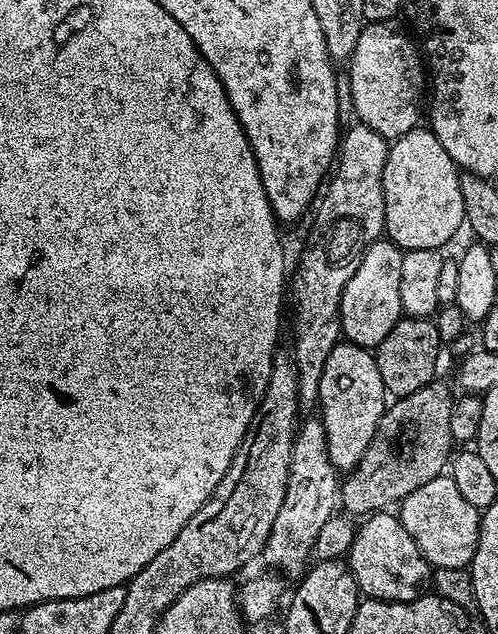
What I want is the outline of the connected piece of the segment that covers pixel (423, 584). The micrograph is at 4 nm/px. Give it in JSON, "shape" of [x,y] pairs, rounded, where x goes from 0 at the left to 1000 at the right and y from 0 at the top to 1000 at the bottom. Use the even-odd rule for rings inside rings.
{"shape":[[[791,806],[747,808],[715,831],[709,861],[693,888],[717,918],[723,935],[747,946],[821,950],[851,938],[867,926],[869,897],[863,886],[837,868],[837,855],[821,849],[821,836],[801,822]]]}

